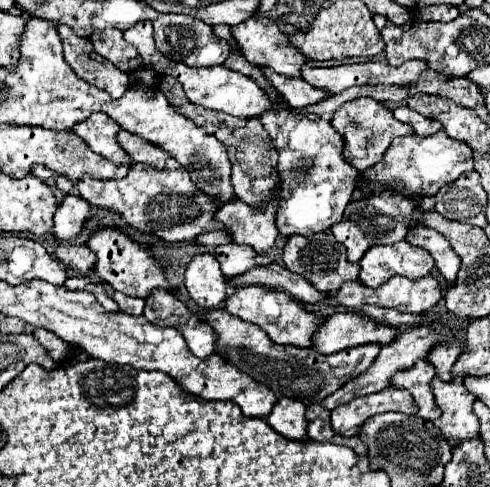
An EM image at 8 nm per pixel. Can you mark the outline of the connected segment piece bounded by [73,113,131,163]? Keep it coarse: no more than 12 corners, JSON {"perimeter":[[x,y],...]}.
{"perimeter":[[93,113],[73,129],[97,153],[115,163],[131,163],[119,149],[119,125]]}

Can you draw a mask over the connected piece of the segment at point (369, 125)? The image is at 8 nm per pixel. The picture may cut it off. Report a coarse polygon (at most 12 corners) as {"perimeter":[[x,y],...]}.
{"perimeter":[[353,99],[331,125],[357,171],[379,163],[395,137],[413,135],[375,99]]}

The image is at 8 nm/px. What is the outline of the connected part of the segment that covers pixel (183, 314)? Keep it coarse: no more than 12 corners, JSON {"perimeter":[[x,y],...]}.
{"perimeter":[[167,289],[145,297],[151,323],[183,331],[199,359],[217,355],[213,327]]}

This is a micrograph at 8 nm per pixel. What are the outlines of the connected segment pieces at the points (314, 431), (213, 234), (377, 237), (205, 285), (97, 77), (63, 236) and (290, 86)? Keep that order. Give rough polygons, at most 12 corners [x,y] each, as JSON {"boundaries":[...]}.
{"boundaries":[[[313,403],[307,407],[307,435],[313,441],[347,445],[367,453],[357,437],[339,437],[329,413]],[[209,231],[195,239],[197,245],[217,247],[231,243],[227,233]],[[399,193],[349,203],[331,227],[357,263],[403,241],[419,203]],[[209,253],[195,255],[185,289],[201,309],[225,301],[227,279]],[[59,25],[63,57],[77,77],[113,99],[129,75],[99,57],[87,37]],[[67,195],[55,213],[53,237],[71,241],[93,217],[89,203]],[[269,67],[261,73],[293,109],[315,105],[319,93],[299,77],[279,75]]]}

